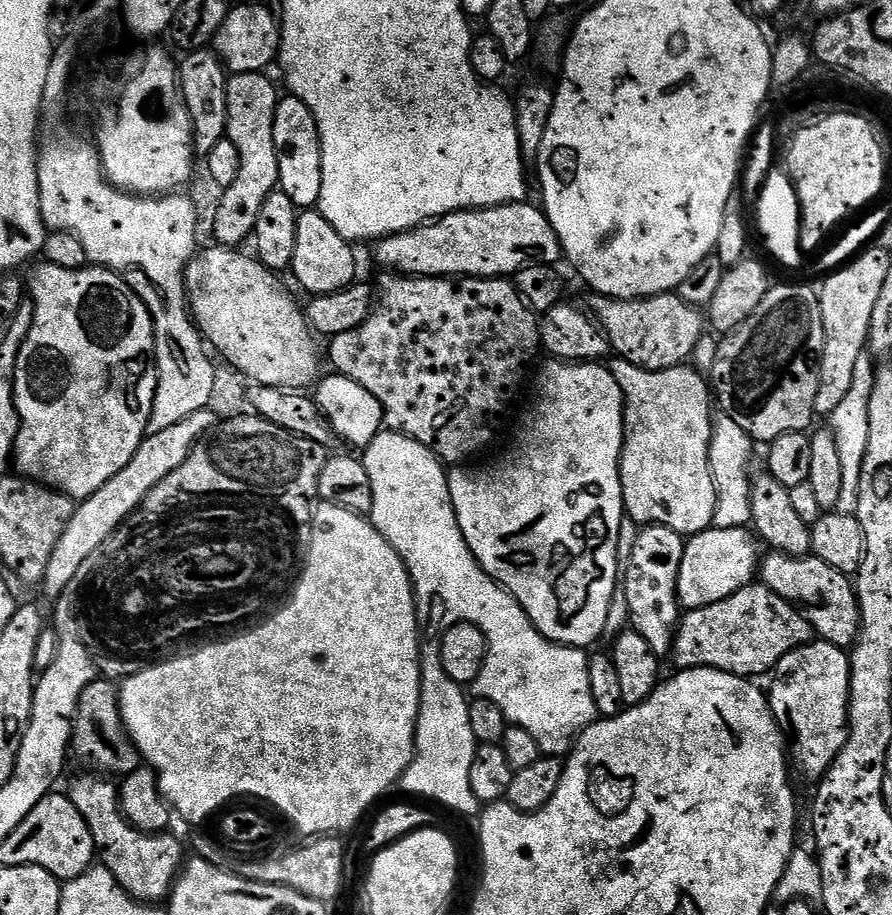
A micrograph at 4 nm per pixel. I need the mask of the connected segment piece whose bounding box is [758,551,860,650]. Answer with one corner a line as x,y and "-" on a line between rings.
769,551
758,569
759,579
774,594
801,609
812,624
813,633
823,643
845,650
855,645
860,635
860,602
853,581
815,558
784,556

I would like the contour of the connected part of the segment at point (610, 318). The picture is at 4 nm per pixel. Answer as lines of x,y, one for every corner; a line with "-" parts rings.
678,294
646,296
638,300
613,300
607,296
597,295
592,308
599,327
608,339
611,351
621,360
628,360
634,366
646,369
647,372
661,372
667,368
678,368
700,344
700,335
706,332
706,320
701,309
688,304

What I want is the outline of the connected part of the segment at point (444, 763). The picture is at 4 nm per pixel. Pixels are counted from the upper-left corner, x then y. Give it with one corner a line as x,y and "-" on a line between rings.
425,647
422,652
422,681
420,687
420,718
416,724
416,754
414,762
409,763
406,779
402,788
412,796
425,796
428,800
436,799
438,803
461,812
464,816
475,817
482,805
472,788
472,777
478,763
478,745
470,726
469,697
464,697
465,689
453,682
446,674
444,664
440,661
439,647

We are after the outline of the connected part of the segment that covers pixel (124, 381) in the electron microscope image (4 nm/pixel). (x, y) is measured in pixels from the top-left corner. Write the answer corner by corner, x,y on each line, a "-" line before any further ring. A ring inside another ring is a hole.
47,262
41,265
32,276
32,292
30,288
30,304
32,300
33,306
36,307
36,313
32,316
32,329
29,330
28,337
20,348
16,368
14,364
16,409
20,415
20,433
15,440
14,464
25,477
72,497
73,501
83,502
89,496
102,491
135,458
136,451
149,435
156,391
160,385
160,372
156,368
156,331
152,325
152,315
142,302
142,298
138,298
132,287
115,272
95,266
62,270
62,266
54,266

